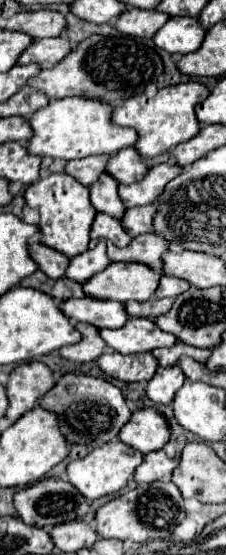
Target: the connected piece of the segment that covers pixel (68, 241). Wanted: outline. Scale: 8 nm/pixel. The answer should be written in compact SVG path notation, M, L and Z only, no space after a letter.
M56 172L46 178L40 178L38 182L30 184L30 188L24 192L26 204L36 208L40 212L40 230L44 234L44 244L50 248L60 250L68 258L74 258L88 250L90 242L90 228L96 218L96 208L90 202L90 188L80 184L74 176L68 176L66 172Z

